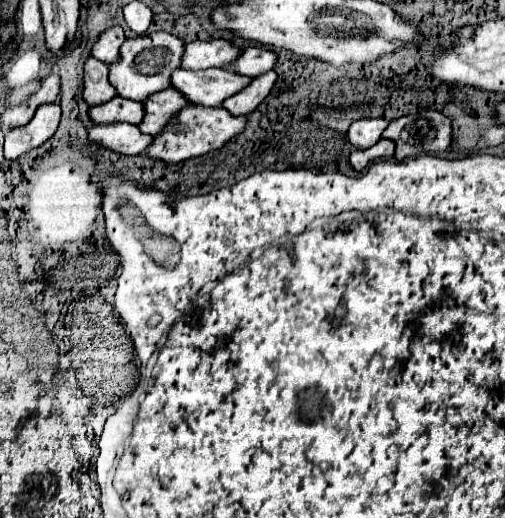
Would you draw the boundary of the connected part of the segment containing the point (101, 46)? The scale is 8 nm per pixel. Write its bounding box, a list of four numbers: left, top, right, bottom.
[92,26,124,64]

